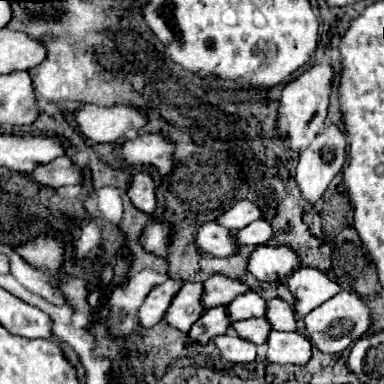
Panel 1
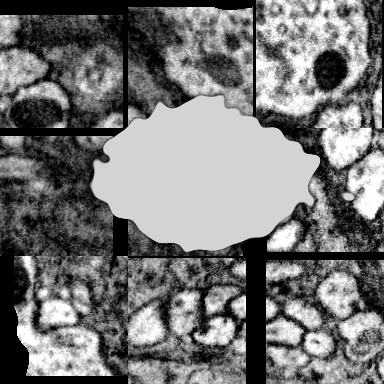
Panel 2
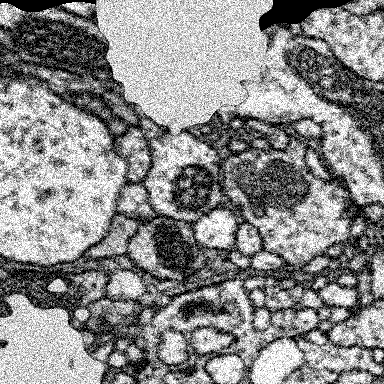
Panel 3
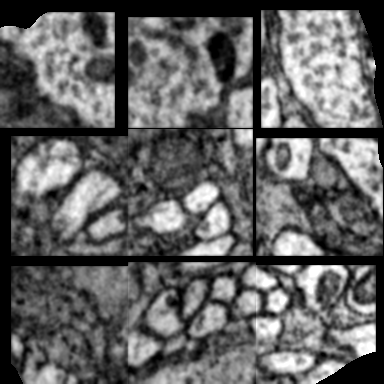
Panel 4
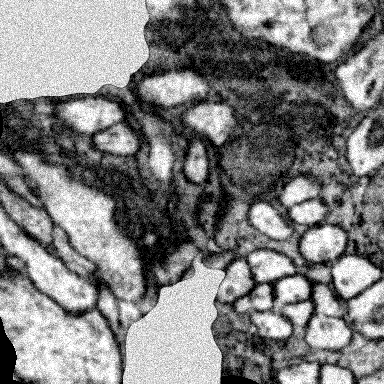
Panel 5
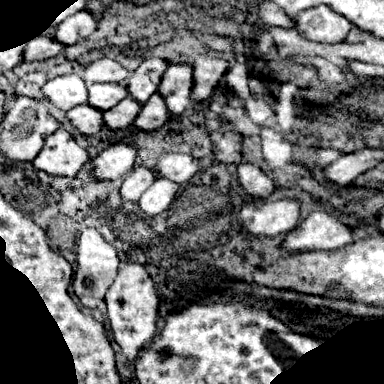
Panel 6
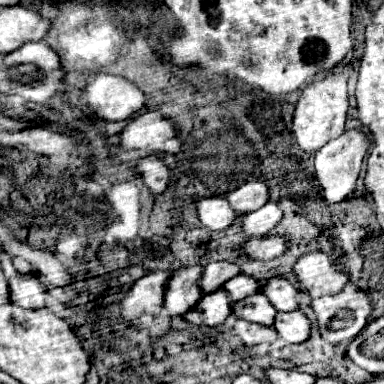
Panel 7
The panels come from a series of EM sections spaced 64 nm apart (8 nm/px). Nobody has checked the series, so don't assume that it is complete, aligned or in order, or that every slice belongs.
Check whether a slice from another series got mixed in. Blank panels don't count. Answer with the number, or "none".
3

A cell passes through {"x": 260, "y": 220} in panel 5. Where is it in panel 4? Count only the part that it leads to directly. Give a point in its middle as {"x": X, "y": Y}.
{"x": 167, "y": 217}

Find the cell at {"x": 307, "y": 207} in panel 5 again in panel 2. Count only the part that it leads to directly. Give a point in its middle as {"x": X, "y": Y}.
{"x": 284, "y": 239}

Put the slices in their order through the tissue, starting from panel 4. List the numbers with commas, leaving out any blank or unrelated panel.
4, 2, 7, 6, 1, 5

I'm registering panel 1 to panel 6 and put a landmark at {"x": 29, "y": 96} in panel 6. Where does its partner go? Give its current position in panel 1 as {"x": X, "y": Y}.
{"x": 314, "y": 358}

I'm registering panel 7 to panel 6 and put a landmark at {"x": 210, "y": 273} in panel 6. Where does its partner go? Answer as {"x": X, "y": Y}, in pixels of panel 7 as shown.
{"x": 240, "y": 103}

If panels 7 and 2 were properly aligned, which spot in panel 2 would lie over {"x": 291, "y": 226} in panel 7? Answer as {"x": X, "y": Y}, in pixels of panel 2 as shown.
{"x": 325, "y": 237}

